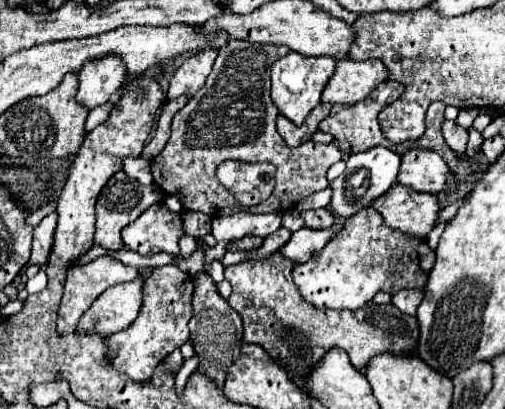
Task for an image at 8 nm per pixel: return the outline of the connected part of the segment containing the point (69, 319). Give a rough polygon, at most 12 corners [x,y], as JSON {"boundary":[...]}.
{"boundary":[[111,255],[67,273],[57,333],[77,329],[81,315],[111,285],[139,275]]}

